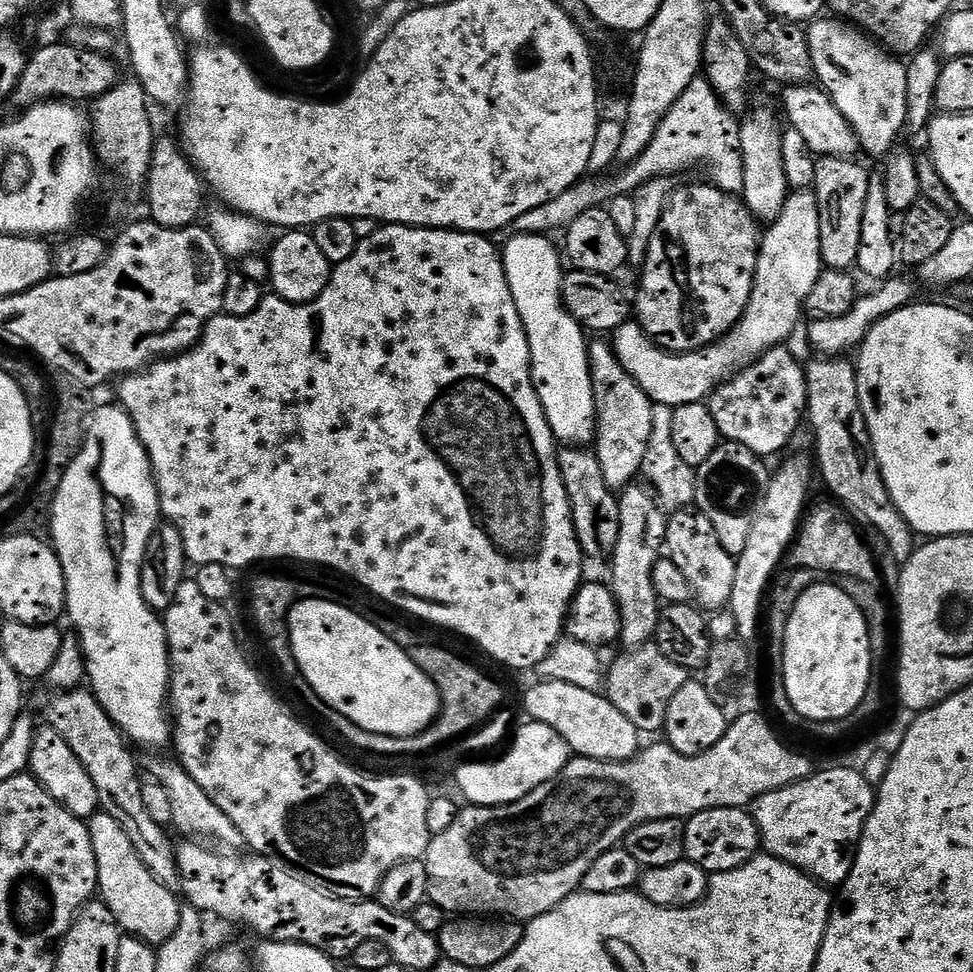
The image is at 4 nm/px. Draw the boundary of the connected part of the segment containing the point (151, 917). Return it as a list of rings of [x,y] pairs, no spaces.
[[[103,810],[97,811],[96,815],[87,821],[90,842],[93,846],[94,858],[96,859],[96,887],[98,889],[99,899],[104,899],[104,904],[108,907],[108,912],[113,916],[111,919],[118,925],[119,931],[129,936],[135,936],[136,939],[144,941],[149,946],[159,946],[178,930],[180,925],[180,914],[182,904],[179,899],[175,900],[171,896],[169,889],[148,873],[148,868],[142,862],[142,858],[136,852],[132,840],[128,837],[128,831],[124,829],[120,821],[115,820],[109,812]]]

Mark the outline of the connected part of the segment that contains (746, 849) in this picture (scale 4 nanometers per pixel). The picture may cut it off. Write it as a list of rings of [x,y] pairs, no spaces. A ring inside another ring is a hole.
[[[718,808],[689,816],[682,828],[683,855],[706,873],[725,872],[742,866],[761,851],[760,834],[743,808]]]

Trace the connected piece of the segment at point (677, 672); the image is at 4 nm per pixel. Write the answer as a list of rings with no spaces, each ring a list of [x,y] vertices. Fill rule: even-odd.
[[[648,647],[643,650],[624,650],[628,652],[622,653],[609,668],[607,665],[606,679],[602,684],[609,702],[636,727],[637,733],[640,734],[659,733],[663,729],[666,706],[670,698],[674,698],[674,694],[678,694],[678,690],[682,690],[682,686],[690,680],[689,669],[670,662],[670,658],[661,654],[659,648]]]

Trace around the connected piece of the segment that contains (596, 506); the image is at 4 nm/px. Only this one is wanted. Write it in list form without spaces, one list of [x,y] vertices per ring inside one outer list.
[[[568,446],[563,449],[564,453],[560,456],[560,476],[558,475],[559,483],[562,485],[562,492],[564,488],[564,492],[568,495],[568,508],[572,511],[570,514],[570,521],[571,521],[571,528],[575,532],[575,539],[577,543],[580,544],[581,553],[585,557],[588,556],[604,556],[607,557],[613,550],[616,542],[618,540],[618,530],[620,529],[620,502],[619,499],[604,485],[603,480],[600,477],[600,468],[596,465],[596,458],[595,455],[589,454],[588,456],[586,453],[587,451],[581,450],[579,447],[576,446]]]

